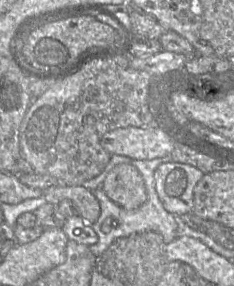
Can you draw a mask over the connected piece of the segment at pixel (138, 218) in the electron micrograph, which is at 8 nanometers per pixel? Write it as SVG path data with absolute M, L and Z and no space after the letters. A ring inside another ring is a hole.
M112 154L111 159L108 163L108 169L104 174L104 178L106 179L107 175L110 171L115 168L119 164L132 164L137 170L140 172L147 193L147 199L144 204L142 204L139 208L135 210L127 211L114 202L112 202L102 190L102 184L100 184L94 191L91 191L93 195L99 202L100 205L100 215L95 223L92 224L92 228L98 236L98 241L96 244L91 245L89 248L95 257L99 257L104 251L108 249L108 247L117 239L127 237L134 233L144 232L144 231L153 231L162 235L163 241L165 244L172 242L177 235L177 223L175 221L175 217L173 214L167 212L162 206L158 195L155 191L155 181L154 181L154 173L156 169L165 162L171 162L171 156L166 156L163 158L156 158L152 160L134 160L126 156ZM106 219L114 219L116 221L116 227L112 227L109 233L104 233L101 228L102 224Z

